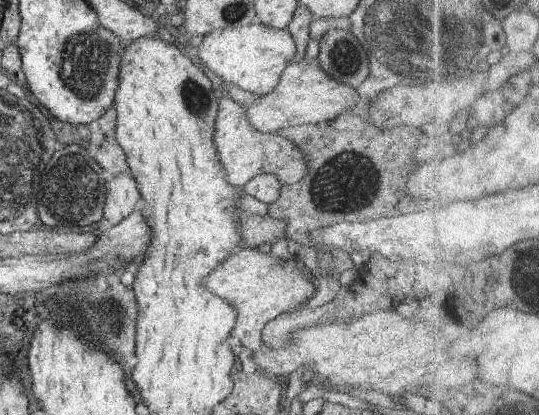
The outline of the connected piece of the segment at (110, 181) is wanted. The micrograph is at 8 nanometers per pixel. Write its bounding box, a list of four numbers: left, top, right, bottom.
[104,174,142,226]

